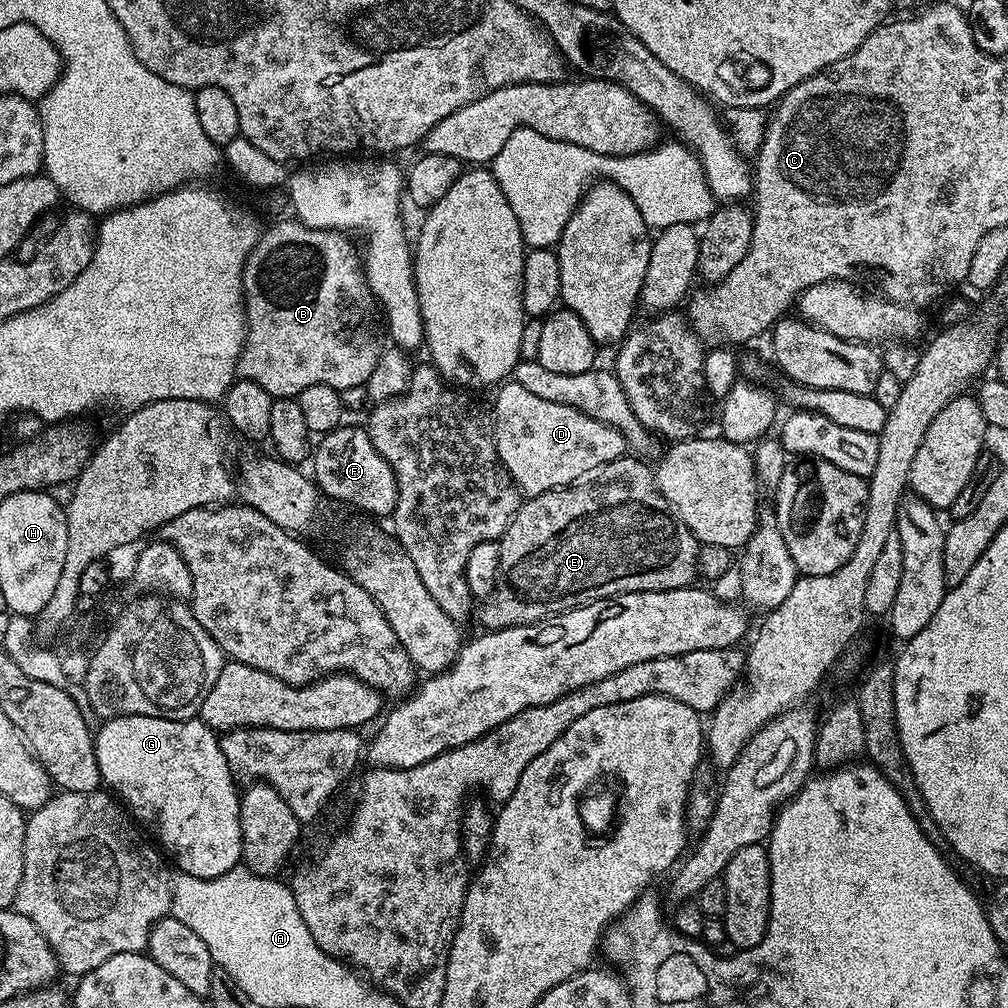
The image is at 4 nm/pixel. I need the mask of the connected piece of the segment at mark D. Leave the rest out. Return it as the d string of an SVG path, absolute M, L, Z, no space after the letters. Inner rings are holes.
M515 382L501 383L495 392L496 416L494 412L492 437L496 443L496 457L500 459L500 467L504 469L508 479L525 497L541 496L553 492L555 488L564 488L567 484L582 479L590 470L625 455L624 437L606 422L590 418L580 408L564 406L562 402L546 402L546 398L530 394L530 390L525 390Z

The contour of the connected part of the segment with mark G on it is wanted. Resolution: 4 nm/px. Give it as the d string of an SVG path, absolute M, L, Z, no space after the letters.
M116 716L99 726L100 729L95 729L94 739L101 781L109 784L107 787L130 812L132 807L131 815L141 825L144 823L154 835L160 836L159 847L172 855L171 863L176 863L180 872L194 878L218 878L241 863L244 854L240 825L241 793L238 788L236 792L238 780L222 754L217 733L199 718L167 720L157 716Z

